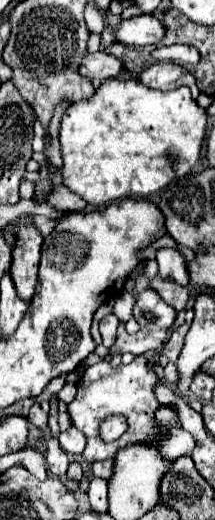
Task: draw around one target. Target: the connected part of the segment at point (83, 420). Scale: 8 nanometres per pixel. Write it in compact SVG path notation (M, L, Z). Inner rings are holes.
M136 357L132 363L127 365L118 365L112 367L108 361L100 361L92 367L88 367L80 381L78 381L78 393L76 399L68 405L68 413L70 419L74 421L74 425L88 437L88 445L82 453L82 457L92 463L92 461L102 461L102 459L112 459L116 449L128 445L128 443L138 443L138 441L158 441L160 443L160 451L164 457L168 459L178 459L182 455L190 455L192 449L196 447L196 441L192 439L190 433L178 429L170 435L160 435L154 423L154 411L160 405L156 401L154 395L154 387L158 385L160 377L156 375L156 371L150 367L148 359ZM112 413L120 413L128 417L128 431L114 443L102 443L98 439L98 423Z

